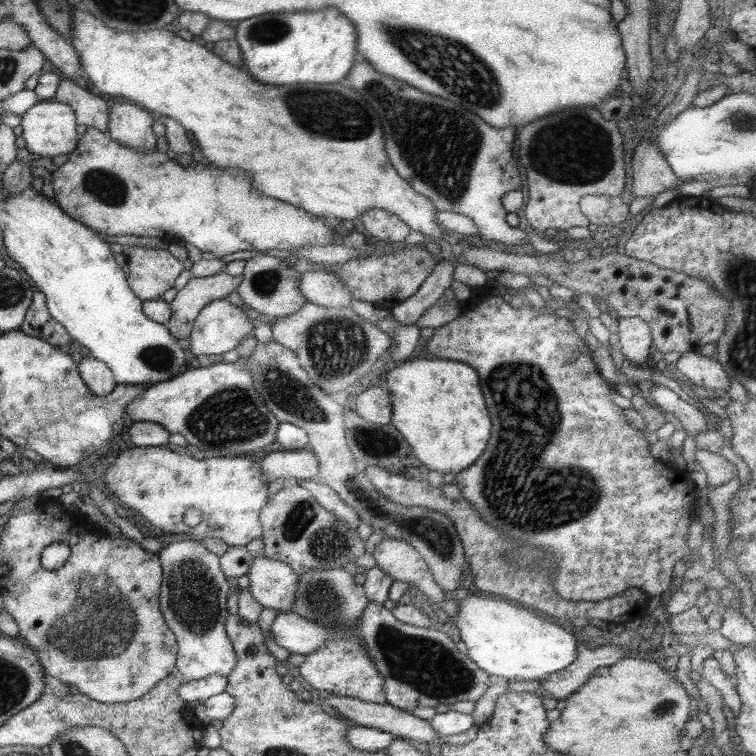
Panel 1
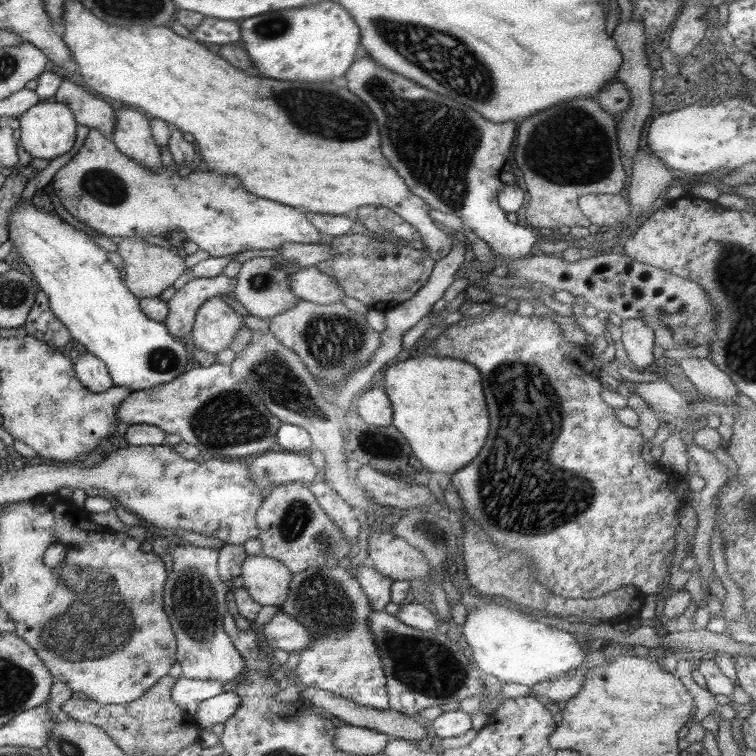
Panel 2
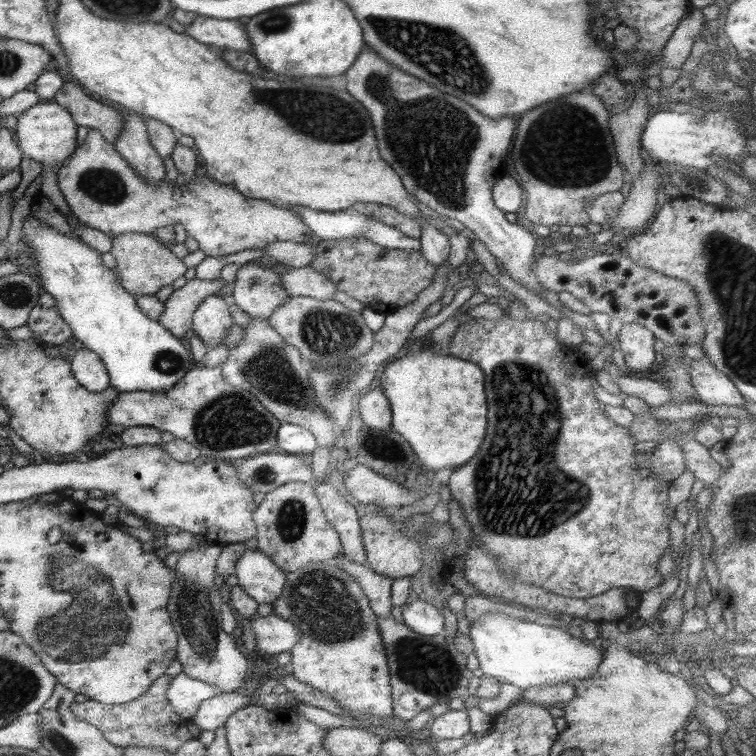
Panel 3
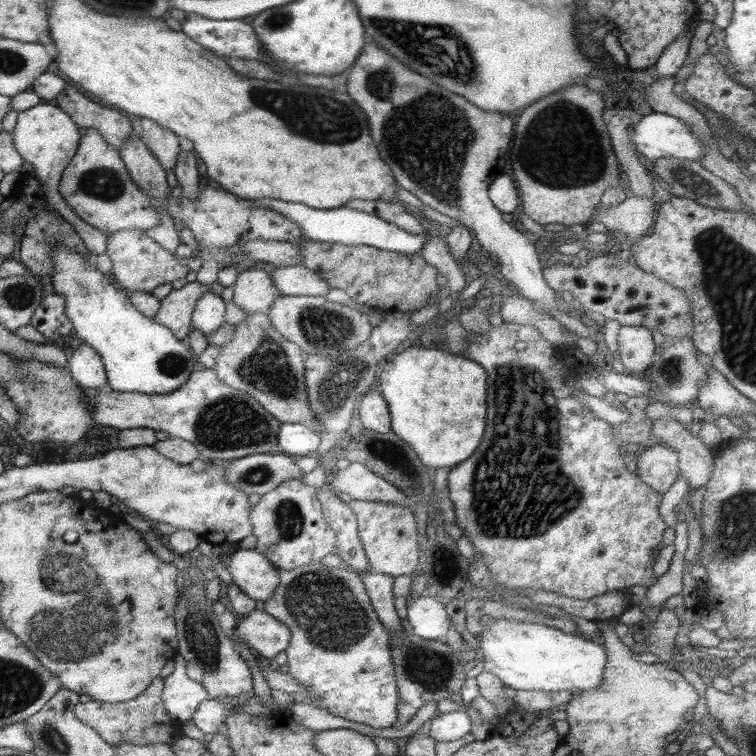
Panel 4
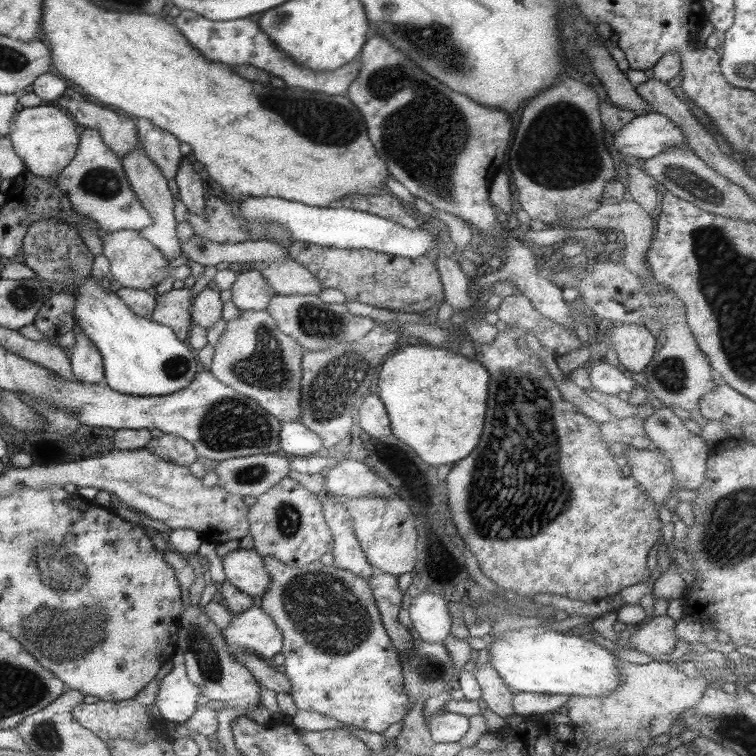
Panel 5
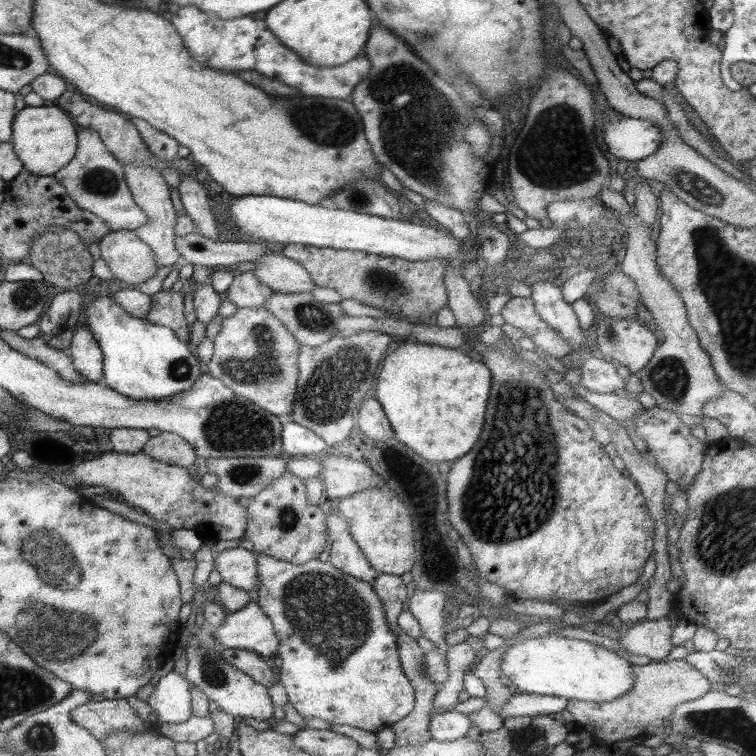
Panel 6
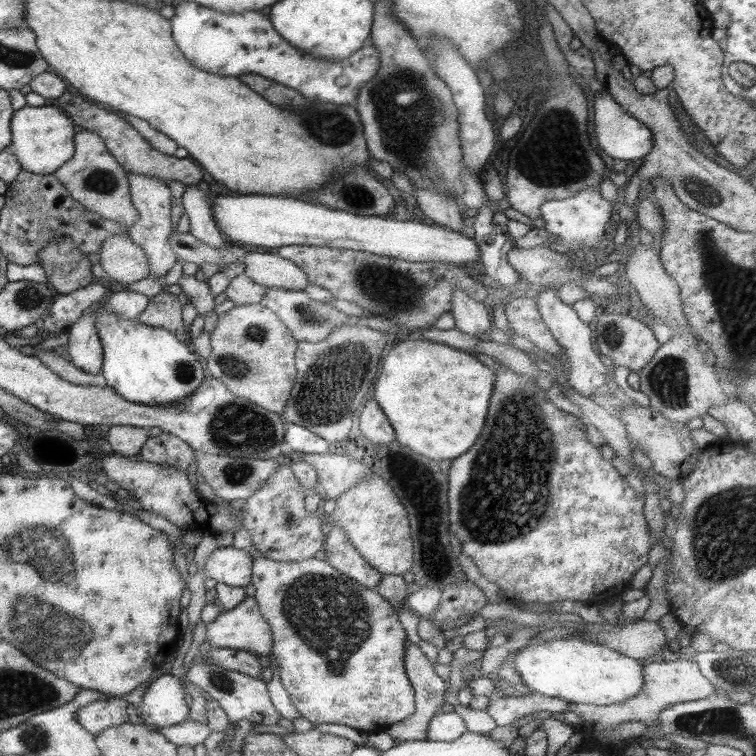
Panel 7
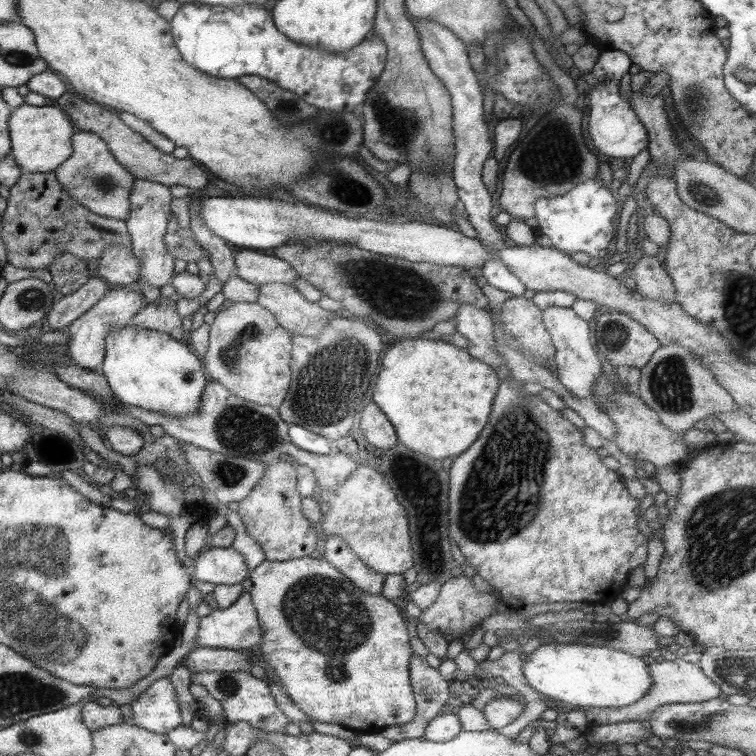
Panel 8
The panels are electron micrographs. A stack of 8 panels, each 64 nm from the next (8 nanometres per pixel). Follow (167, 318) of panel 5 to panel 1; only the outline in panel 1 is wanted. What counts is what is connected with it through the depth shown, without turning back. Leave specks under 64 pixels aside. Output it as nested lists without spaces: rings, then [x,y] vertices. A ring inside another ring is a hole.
[[[226,273],[192,277],[169,303],[171,318],[166,328],[171,336],[176,340],[188,339],[200,311],[214,300],[227,298],[233,290],[237,290],[242,279],[242,275],[230,276]]]

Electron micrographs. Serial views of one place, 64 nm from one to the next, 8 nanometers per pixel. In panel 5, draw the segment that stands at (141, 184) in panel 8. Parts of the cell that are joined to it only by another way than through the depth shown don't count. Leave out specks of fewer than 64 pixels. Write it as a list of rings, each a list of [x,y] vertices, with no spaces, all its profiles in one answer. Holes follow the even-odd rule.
[[[143,147],[131,150],[122,158],[123,170],[130,181],[130,188],[140,200],[140,204],[144,206],[146,212],[149,213],[153,222],[150,227],[142,229],[140,236],[146,238],[148,242],[154,244],[157,250],[164,254],[164,258],[171,262],[172,260],[181,256],[181,240],[177,238],[176,231],[176,216],[174,215],[175,204],[173,195],[168,187],[168,180],[162,174],[159,166],[147,155]]]

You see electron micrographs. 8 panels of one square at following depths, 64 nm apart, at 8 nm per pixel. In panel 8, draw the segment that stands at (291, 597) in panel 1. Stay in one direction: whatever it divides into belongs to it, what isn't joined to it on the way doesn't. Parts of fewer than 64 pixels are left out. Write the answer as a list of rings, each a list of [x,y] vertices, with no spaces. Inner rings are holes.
[[[231,546],[212,547],[204,555],[193,552],[194,579],[215,585],[241,584],[248,577],[249,568],[244,557]]]

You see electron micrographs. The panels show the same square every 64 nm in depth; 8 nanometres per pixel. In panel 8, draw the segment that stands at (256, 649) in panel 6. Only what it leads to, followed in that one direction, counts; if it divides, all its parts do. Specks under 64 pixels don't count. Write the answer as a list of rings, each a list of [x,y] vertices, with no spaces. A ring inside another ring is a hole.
[[[248,591],[237,598],[228,608],[218,608],[201,618],[196,640],[200,647],[230,649],[233,651],[246,650],[260,646],[263,635],[256,607],[253,605],[251,594]]]

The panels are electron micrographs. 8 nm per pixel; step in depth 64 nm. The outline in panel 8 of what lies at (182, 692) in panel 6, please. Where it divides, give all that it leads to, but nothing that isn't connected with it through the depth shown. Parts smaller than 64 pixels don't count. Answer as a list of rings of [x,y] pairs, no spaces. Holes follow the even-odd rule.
[[[168,677],[154,682],[130,705],[133,712],[131,724],[138,728],[167,735],[172,728],[182,725],[176,688]]]

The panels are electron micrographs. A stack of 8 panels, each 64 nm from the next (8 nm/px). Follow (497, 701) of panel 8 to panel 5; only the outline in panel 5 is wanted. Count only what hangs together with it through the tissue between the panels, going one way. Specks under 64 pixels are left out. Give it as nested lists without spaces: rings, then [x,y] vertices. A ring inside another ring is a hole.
[[[530,692],[514,693],[512,708],[518,716],[536,718],[558,712],[569,700],[566,694],[532,694]]]

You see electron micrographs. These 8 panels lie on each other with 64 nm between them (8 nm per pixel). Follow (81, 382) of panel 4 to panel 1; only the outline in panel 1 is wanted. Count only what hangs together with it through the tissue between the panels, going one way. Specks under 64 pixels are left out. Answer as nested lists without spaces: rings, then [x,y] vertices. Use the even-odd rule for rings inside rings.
[[[84,357],[78,364],[81,380],[96,396],[110,394],[117,385],[113,372],[107,364],[94,357]]]

